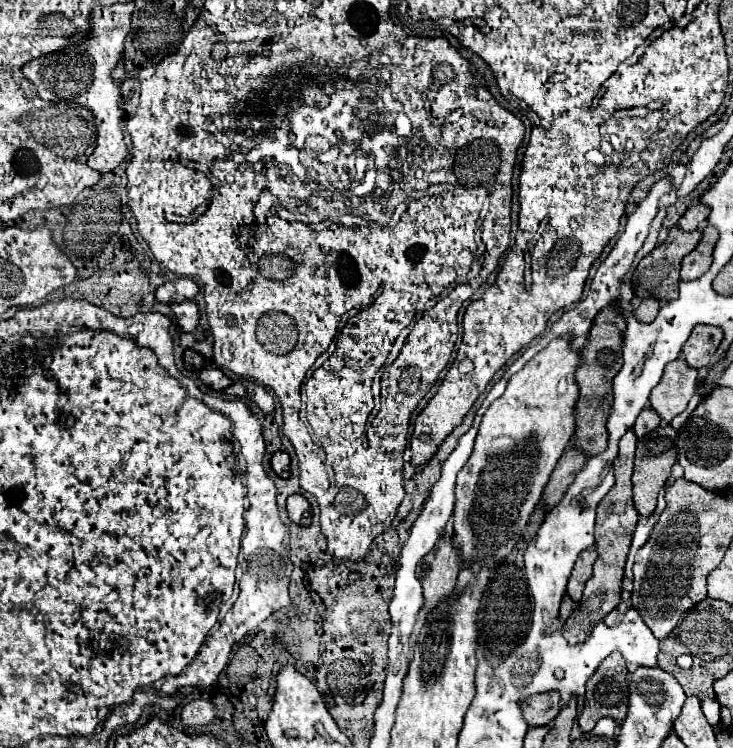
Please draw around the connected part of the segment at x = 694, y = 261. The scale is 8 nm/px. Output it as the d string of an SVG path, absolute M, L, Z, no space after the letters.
M705 226L697 248L683 258L681 280L695 280L709 270L711 252L715 248L715 242L717 242L717 230L713 226Z

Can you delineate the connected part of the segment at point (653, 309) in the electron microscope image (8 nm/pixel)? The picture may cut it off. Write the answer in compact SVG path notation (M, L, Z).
M633 298L631 306L633 306L633 316L645 324L651 322L659 312L659 300L653 300L653 298L643 298L643 300Z

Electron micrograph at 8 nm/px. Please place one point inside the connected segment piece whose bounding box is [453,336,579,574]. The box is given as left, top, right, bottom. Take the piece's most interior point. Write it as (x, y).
(522, 435)

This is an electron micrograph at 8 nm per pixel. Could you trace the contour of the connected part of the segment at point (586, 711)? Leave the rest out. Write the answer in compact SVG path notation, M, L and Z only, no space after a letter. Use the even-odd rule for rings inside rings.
M619 652L609 654L595 674L587 680L583 712L579 716L581 732L591 732L601 716L615 718L617 724L627 716L627 666Z

